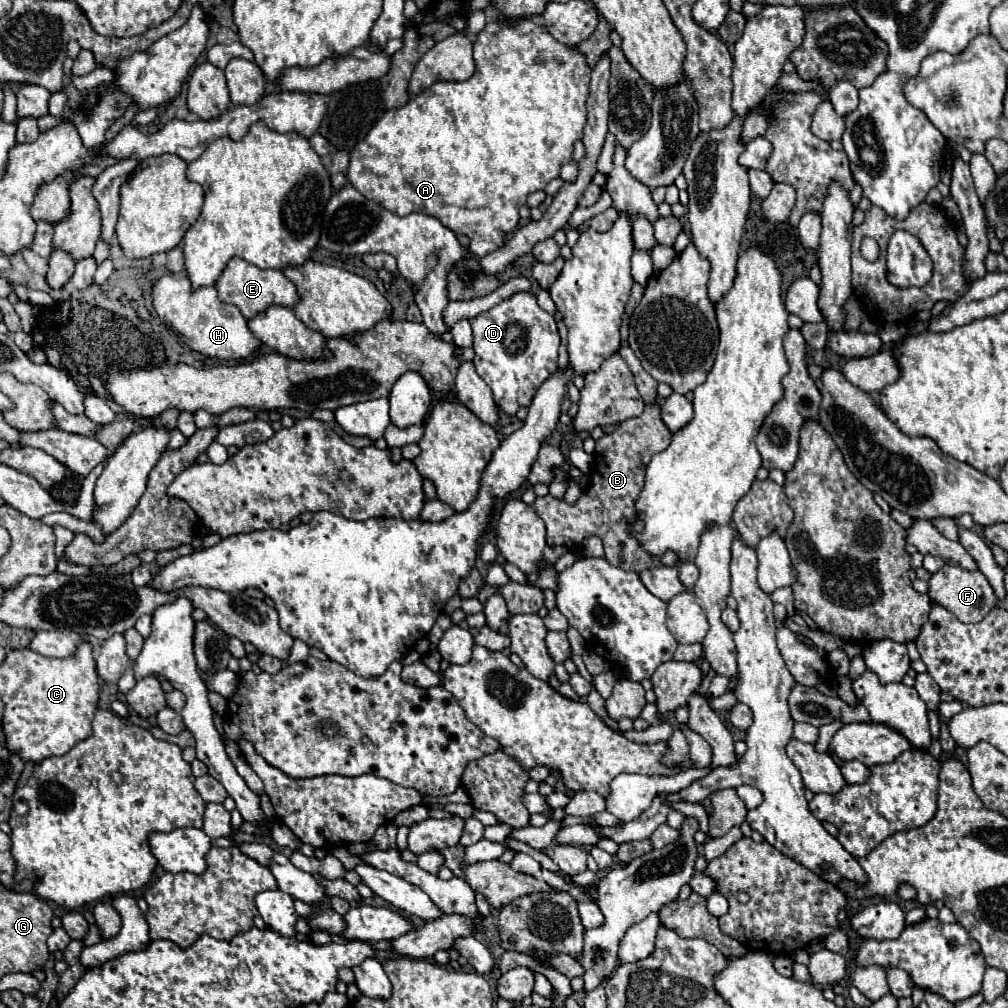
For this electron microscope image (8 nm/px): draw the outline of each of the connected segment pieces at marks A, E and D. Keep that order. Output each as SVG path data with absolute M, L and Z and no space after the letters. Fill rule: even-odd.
M519 19L515 27L503 27L497 21L489 21L485 29L477 35L477 40L473 45L473 59L475 61L475 73L467 81L437 81L417 97L409 99L409 103L401 109L387 111L375 127L365 135L363 141L355 145L351 151L351 163L349 163L349 181L351 185L365 195L367 199L383 205L385 209L397 213L397 215L409 215L411 211L419 211L425 215L437 217L445 227L451 231L465 233L471 237L469 249L477 255L483 257L495 249L499 249L505 243L505 235L511 233L517 223L519 223L519 207L525 203L527 195L539 189L545 189L545 185L559 177L559 169L571 161L573 155L573 145L575 141L581 141L583 137L583 127L587 123L587 109L585 101L589 97L589 73L591 67L585 61L585 55L577 47L567 47L565 43L559 43L557 39L551 39L551 33L537 21L533 19Z
M231 259L229 265L225 267L223 275L217 281L217 291L219 291L219 299L231 305L237 305L241 309L241 313L247 319L253 319L255 315L263 313L267 307L271 305L283 305L283 307L293 307L299 303L299 295L297 295L297 287L285 277L283 271L279 269L259 269L243 259Z
M521 291L471 319L471 327L477 373L491 387L497 407L515 415L519 407L531 403L539 385L557 371L559 333L555 319L537 305L531 291Z

